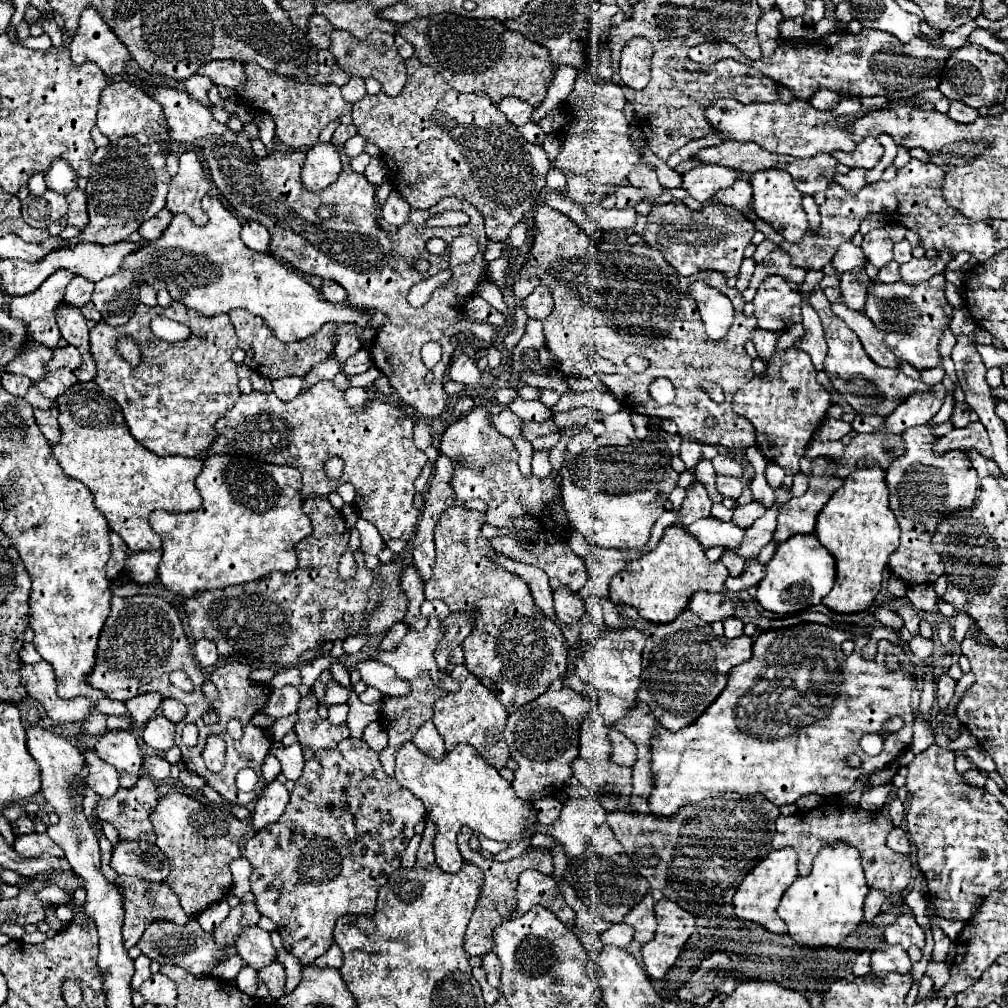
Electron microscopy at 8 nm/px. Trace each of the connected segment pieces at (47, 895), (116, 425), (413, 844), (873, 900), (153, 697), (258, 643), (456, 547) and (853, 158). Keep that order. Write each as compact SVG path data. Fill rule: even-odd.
M42 889L40 893L38 893L38 899L48 899L48 901L52 901L52 903L60 903L60 905L68 905L70 909L74 909L74 905L72 905L72 899L68 899L68 895L64 895L64 891L58 891L58 889Z
M94 381L88 383L76 383L76 387L70 387L66 395L60 395L58 399L58 423L62 427L62 441L52 447L54 457L62 463L62 469L72 479L82 481L96 497L96 507L106 517L112 531L120 533L120 537L126 541L126 545L132 551L152 551L160 549L162 541L160 535L156 535L148 523L148 517L156 509L168 509L168 511L194 511L202 505L202 497L198 489L194 487L194 479L204 467L202 457L160 457L152 451L148 451L144 445L140 445L132 435L124 421L124 415L120 411L120 405L106 397L100 387Z
M414 835L414 839L410 841L410 845L406 847L406 851L404 851L404 855L402 855L402 865L404 867L414 867L414 863L416 863L416 851L418 851L418 845L420 845L420 835Z
M870 891L868 897L866 897L866 903L864 903L864 921L870 923L878 913L880 913L880 907L884 903L886 895L882 891Z
M144 693L140 697L128 699L126 701L126 707L128 707L134 723L136 725L144 725L160 709L160 703L162 703L162 697L160 695L156 695L156 693Z
M308 497L302 507L312 519L314 531L296 545L298 567L294 571L270 573L258 581L244 583L240 591L238 585L232 585L182 599L192 637L196 641L202 637L214 641L222 659L240 657L276 667L302 667L320 655L322 643L326 641L344 641L348 635L358 633L360 627L368 633L368 637L382 635L388 627L392 627L392 623L404 619L406 599L398 587L402 563L390 561L380 565L376 571L370 571L364 565L364 555L356 551L356 575L346 581L340 579L338 565L350 539L350 531L344 525L340 511L330 505L328 497ZM378 573L382 575L382 595L378 607L370 617L366 617L364 607L368 601L368 589ZM344 615L354 617L350 627L344 623Z
M450 507L442 519L438 519L438 525L434 529L434 541L436 541L436 565L432 579L424 587L426 599L442 599L450 611L468 611L468 607L476 607L476 627L472 635L462 643L466 667L472 675L478 679L490 679L496 683L498 699L506 707L508 713L514 713L524 703L536 699L542 695L552 681L562 677L568 667L568 643L562 635L562 631L556 627L556 623L536 607L528 585L518 577L506 571L504 567L492 563L488 555L492 553L492 545L486 537L482 537L482 525L484 525L484 513L480 511L468 511L464 507Z
M866 137L860 145L856 145L854 151L844 153L844 151L834 151L832 157L838 159L838 163L848 165L848 167L862 167L862 169L872 169L880 159L882 159L882 145L876 139Z

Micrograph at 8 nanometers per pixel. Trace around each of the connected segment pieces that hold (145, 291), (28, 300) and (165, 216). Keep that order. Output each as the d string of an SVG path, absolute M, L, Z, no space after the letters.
M144 281L138 283L138 289L140 289L140 291L138 291L138 295L140 295L140 303L154 307L154 305L156 305L156 289L150 287L150 285L144 283Z
M56 271L34 293L12 297L10 301L10 315L24 319L28 323L28 329L32 331L34 341L50 349L56 349L60 339L54 309L64 299L64 291L70 279L72 275L68 275L68 271Z
M164 207L156 217L148 219L146 223L142 223L142 227L140 227L142 239L146 239L146 241L156 241L156 239L164 233L164 229L166 229L168 223L172 221L172 217L174 217L174 215Z

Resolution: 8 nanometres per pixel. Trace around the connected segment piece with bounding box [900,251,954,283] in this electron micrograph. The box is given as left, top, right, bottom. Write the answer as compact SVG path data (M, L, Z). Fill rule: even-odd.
M940 251L934 259L910 259L908 263L900 265L900 275L902 281L906 283L920 283L930 279L936 273L944 273L944 269L948 267L948 263L952 261L954 255L950 255L948 251Z

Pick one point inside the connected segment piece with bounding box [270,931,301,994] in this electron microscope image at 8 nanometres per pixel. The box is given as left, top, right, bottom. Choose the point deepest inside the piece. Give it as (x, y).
(293, 971)

